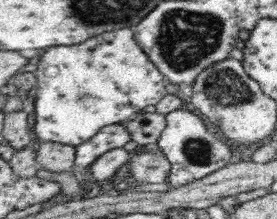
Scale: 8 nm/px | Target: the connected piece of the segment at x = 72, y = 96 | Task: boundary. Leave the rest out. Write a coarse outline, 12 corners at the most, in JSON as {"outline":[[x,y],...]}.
{"outline":[[129,28],[51,46],[37,143],[79,146],[167,94]]}

